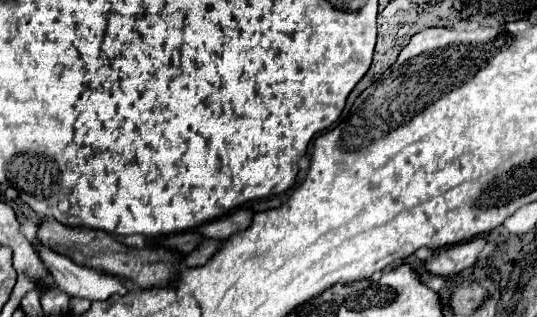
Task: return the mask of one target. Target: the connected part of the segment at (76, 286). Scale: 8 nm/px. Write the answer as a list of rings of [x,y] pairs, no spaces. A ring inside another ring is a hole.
[[[35,242],[35,250],[43,260],[47,272],[51,274],[53,282],[59,290],[67,292],[69,296],[87,298],[87,300],[107,300],[113,294],[125,294],[127,288],[121,286],[119,278],[99,274],[97,270],[85,268],[75,264],[71,258],[57,254],[55,250],[41,246]]]

